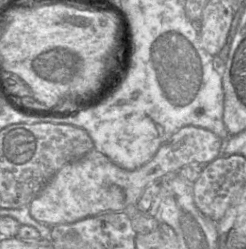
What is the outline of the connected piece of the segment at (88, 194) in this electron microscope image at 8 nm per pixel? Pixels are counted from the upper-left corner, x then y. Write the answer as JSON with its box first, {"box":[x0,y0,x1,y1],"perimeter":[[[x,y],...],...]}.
{"box":[29,125,221,227],"perimeter":[[[193,125],[183,126],[160,146],[150,161],[136,170],[125,170],[93,149],[64,165],[45,184],[29,203],[30,215],[36,221],[53,227],[106,212],[126,211],[129,214],[148,185],[176,174],[185,165],[212,162],[221,155],[221,146],[221,138],[212,131]]]}

